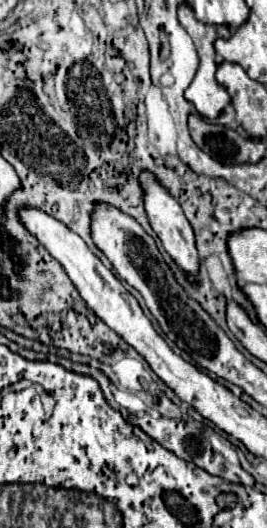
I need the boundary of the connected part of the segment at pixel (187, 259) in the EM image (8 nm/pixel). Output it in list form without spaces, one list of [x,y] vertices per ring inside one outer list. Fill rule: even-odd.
[[[140,171],[138,179],[140,179],[144,209],[146,209],[150,227],[160,237],[164,249],[172,255],[172,259],[178,263],[178,267],[184,269],[190,275],[190,279],[194,279],[196,273],[198,273],[198,253],[196,253],[196,247],[194,247],[192,227],[190,227],[180,203],[166,191],[166,187],[162,187],[162,183],[158,183],[158,179],[154,179],[154,175],[150,175],[150,171]]]

